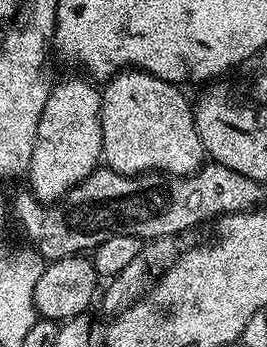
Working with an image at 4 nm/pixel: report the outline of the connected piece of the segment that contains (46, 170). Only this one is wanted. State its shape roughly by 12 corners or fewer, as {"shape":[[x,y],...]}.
{"shape":[[101,89],[49,90],[27,189],[61,200],[103,161]]}

